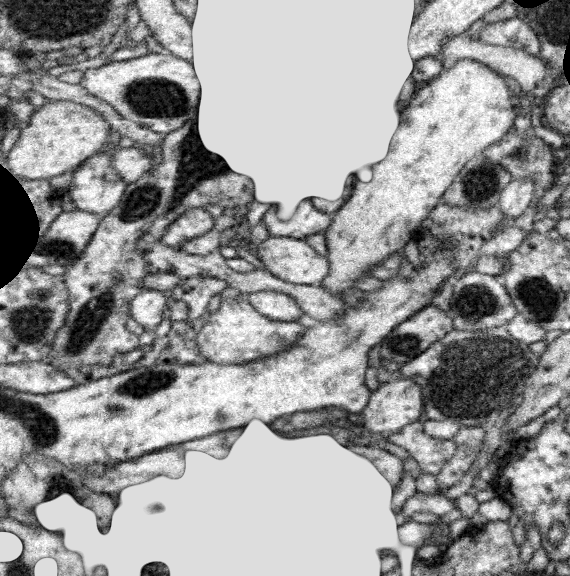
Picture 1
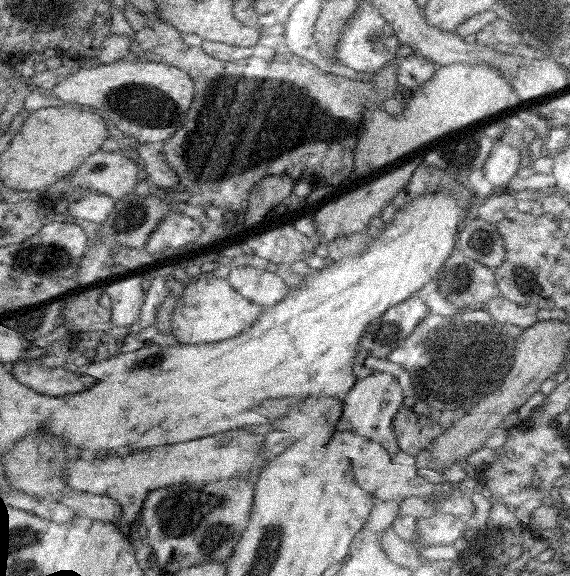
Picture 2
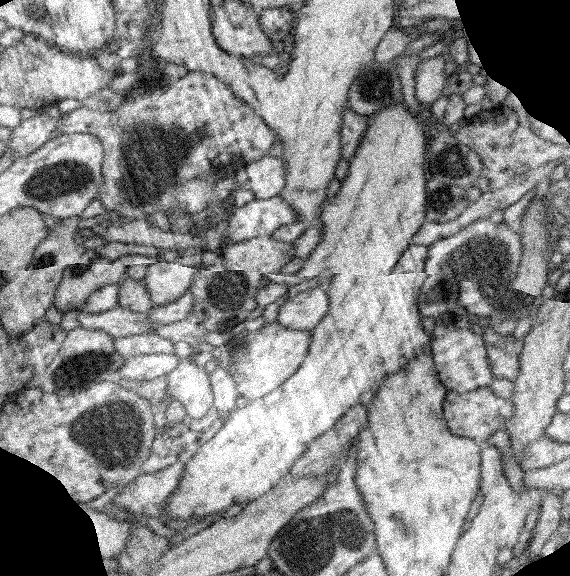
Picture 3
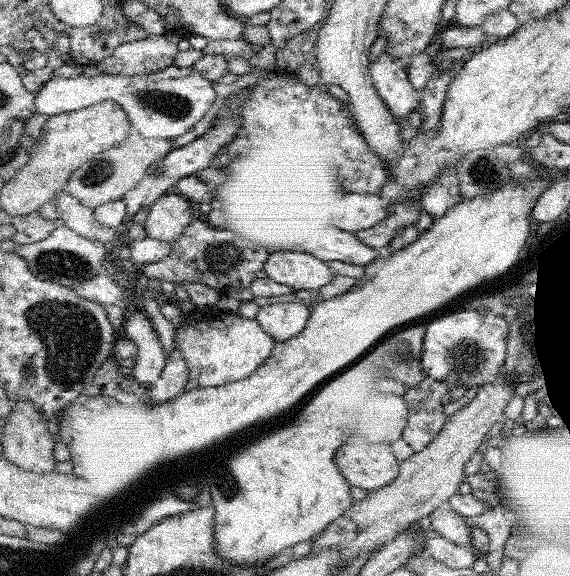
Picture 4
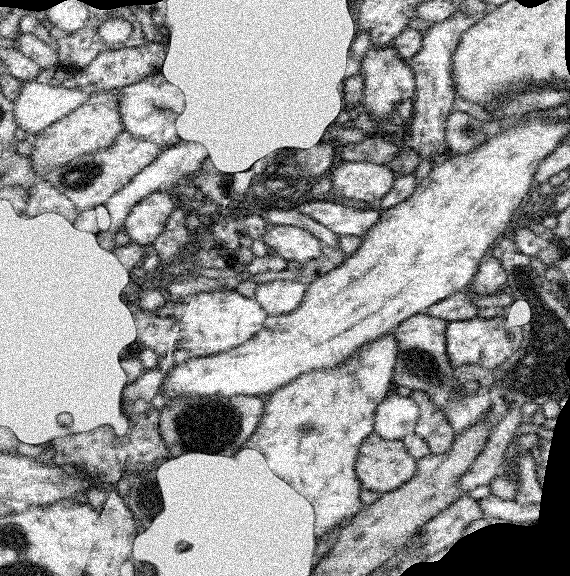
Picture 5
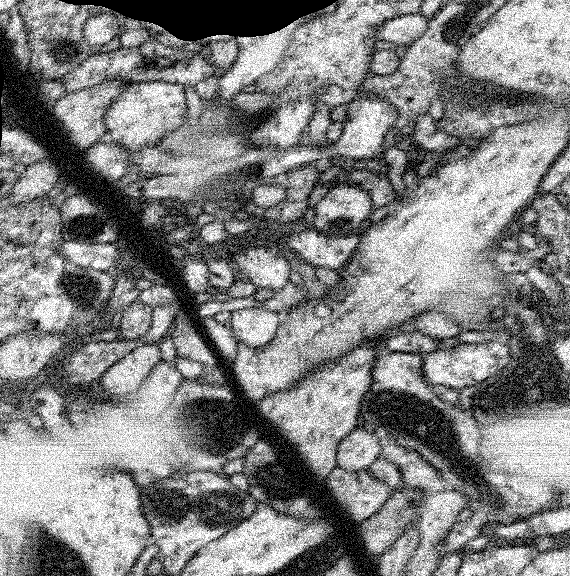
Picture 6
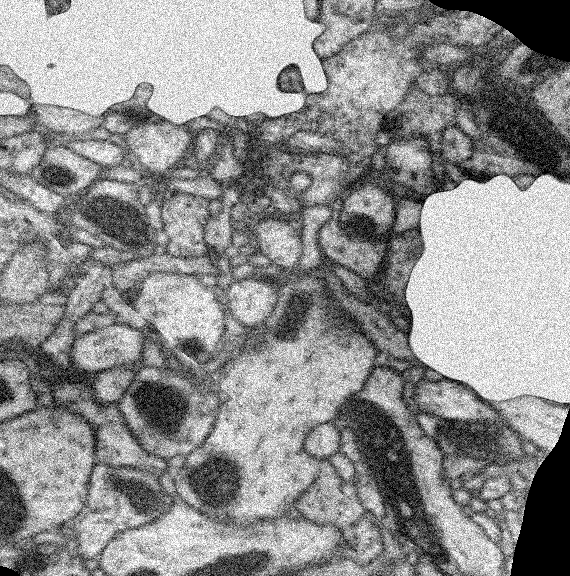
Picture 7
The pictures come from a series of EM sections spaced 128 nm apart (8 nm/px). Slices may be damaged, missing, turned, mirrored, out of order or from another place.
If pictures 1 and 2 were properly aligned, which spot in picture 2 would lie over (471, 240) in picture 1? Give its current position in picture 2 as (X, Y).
(452, 217)

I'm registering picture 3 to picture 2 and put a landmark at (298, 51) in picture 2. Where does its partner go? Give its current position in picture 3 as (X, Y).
(169, 62)

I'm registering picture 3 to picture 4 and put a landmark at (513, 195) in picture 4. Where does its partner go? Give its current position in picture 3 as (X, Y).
(401, 84)

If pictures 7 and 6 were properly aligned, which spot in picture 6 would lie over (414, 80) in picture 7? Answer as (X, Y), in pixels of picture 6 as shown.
(353, 66)

